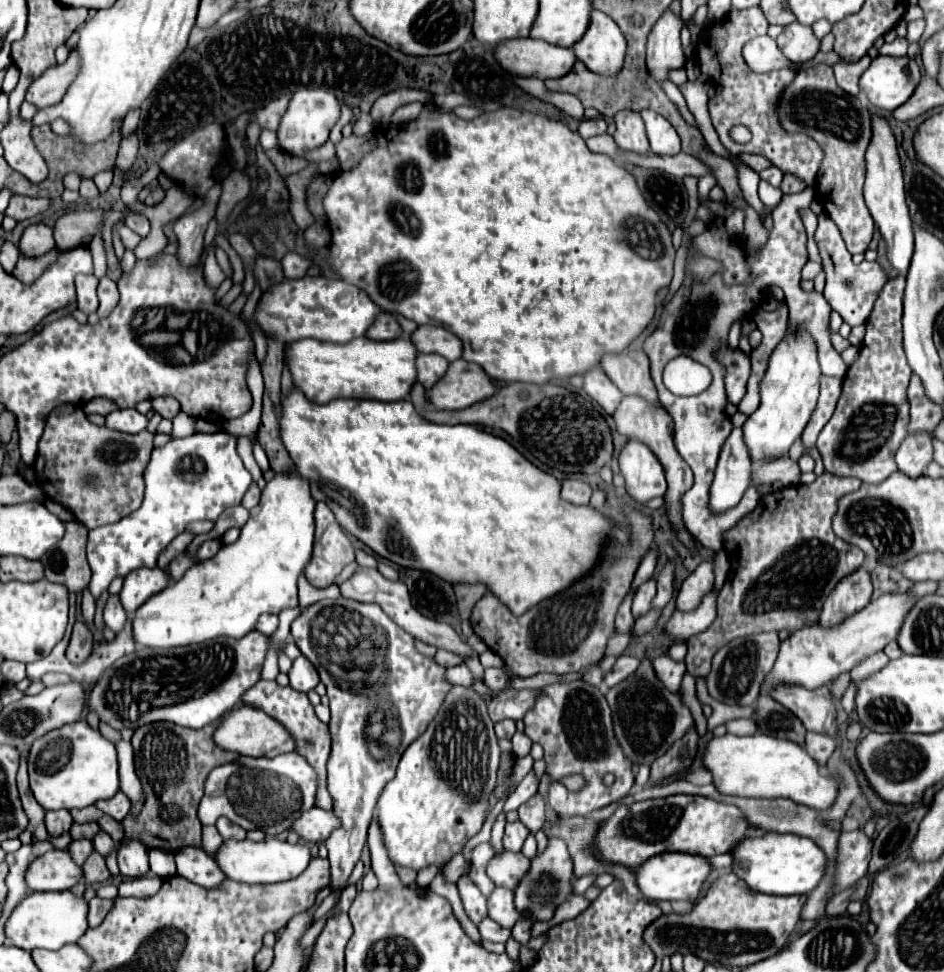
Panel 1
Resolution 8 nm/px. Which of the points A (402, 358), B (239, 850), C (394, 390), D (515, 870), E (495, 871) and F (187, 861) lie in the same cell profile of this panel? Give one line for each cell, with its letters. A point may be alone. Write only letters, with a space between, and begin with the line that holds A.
A C
B
D E
F

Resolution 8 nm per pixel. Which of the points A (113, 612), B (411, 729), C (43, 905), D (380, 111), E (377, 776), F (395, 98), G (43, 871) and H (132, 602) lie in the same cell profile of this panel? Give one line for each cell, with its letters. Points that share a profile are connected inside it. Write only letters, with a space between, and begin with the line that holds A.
A
B E
C
D F
G
H

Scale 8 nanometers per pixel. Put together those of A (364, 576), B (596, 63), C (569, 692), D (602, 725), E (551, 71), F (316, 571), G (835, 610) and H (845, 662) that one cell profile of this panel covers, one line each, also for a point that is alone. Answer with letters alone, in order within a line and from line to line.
A
B
C D
E
F
G
H

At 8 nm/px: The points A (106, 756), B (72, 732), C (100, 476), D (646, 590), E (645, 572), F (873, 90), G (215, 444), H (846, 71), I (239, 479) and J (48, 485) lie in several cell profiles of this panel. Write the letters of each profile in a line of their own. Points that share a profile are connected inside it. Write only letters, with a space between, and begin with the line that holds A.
A B
C J
D
E
F
G I
H

